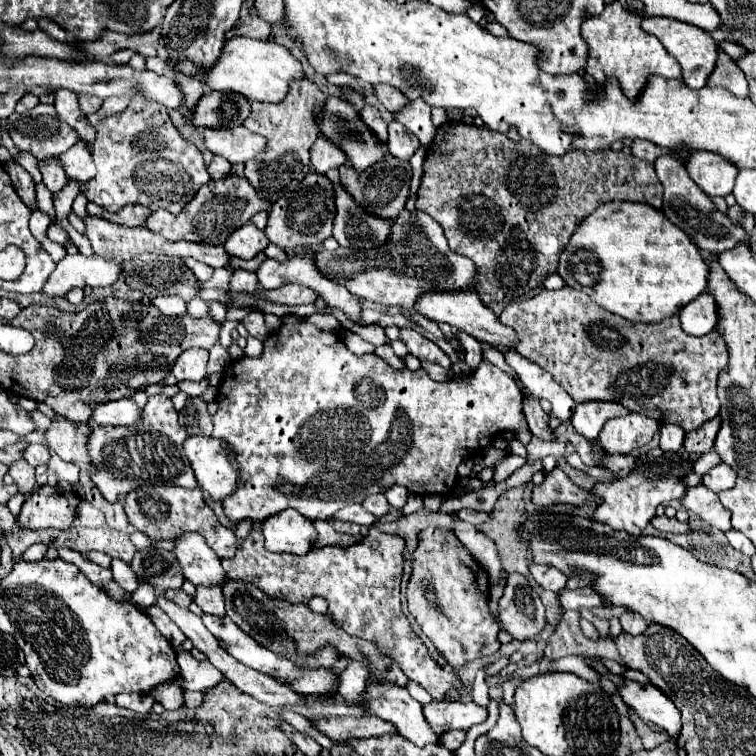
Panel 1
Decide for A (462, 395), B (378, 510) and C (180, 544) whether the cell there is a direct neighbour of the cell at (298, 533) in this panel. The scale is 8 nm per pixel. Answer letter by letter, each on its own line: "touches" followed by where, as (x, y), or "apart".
A: touches (294, 511)
B: apart
C: apart

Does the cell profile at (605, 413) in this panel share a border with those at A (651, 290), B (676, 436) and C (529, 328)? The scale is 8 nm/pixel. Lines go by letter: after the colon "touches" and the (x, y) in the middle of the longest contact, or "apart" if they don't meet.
A: apart
B: apart
C: touches (606, 400)

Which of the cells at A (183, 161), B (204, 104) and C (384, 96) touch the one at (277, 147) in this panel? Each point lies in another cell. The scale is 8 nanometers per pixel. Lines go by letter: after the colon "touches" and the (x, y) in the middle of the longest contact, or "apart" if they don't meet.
A: apart
B: touches (249, 113)
C: apart

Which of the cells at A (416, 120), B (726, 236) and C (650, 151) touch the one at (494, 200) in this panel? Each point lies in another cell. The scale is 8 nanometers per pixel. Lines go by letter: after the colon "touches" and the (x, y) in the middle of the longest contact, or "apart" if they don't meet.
A: touches (433, 138)
B: touches (660, 183)
C: touches (641, 158)

